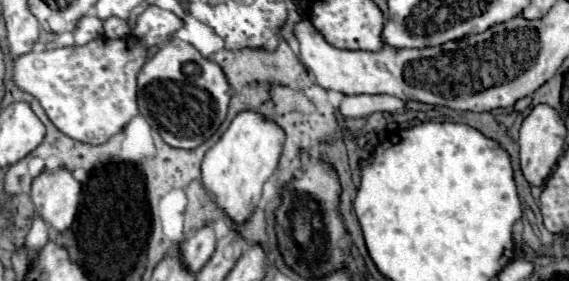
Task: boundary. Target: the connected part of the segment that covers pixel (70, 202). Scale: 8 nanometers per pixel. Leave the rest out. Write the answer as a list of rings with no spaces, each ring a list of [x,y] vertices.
[[[66,168],[42,172],[34,178],[30,196],[40,218],[56,232],[66,232],[80,204],[80,182]]]

